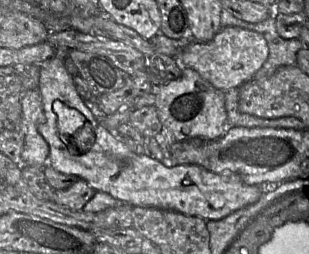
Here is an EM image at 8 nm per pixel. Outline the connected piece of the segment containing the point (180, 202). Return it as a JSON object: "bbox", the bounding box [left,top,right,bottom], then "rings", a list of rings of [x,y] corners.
{"bbox":[38,56,279,220],"rings":[[[57,56],[40,65],[38,91],[45,116],[38,132],[49,146],[46,166],[84,180],[94,190],[107,193],[129,206],[172,210],[204,220],[219,220],[257,202],[263,192],[279,185],[249,185],[236,174],[217,174],[199,165],[167,167],[144,154],[133,153],[94,118],[78,94],[63,60]]]}

